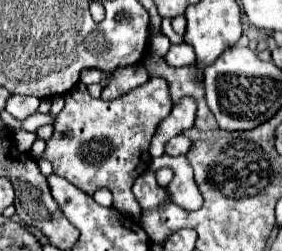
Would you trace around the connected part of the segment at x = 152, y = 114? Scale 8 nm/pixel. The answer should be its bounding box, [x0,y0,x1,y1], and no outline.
[42,78,172,220]

